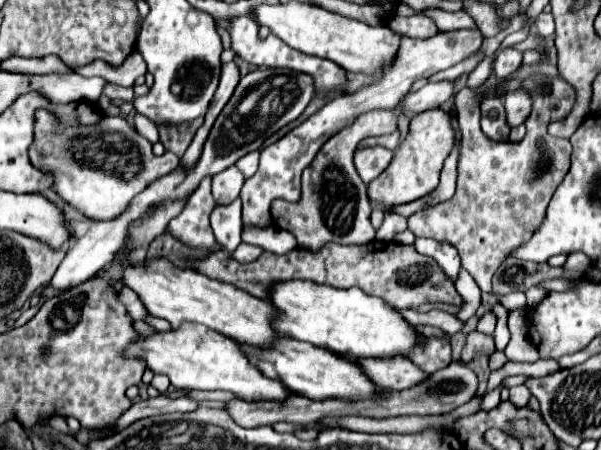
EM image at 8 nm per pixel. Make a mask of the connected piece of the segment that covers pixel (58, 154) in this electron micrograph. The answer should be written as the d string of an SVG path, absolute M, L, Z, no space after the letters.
M37 110L29 160L53 178L51 190L63 202L91 220L111 220L119 216L133 196L179 164L173 152L155 156L151 152L151 142L137 134L125 116L103 116L97 124L73 124L65 130L59 130L59 122L61 120L57 120L53 112Z

